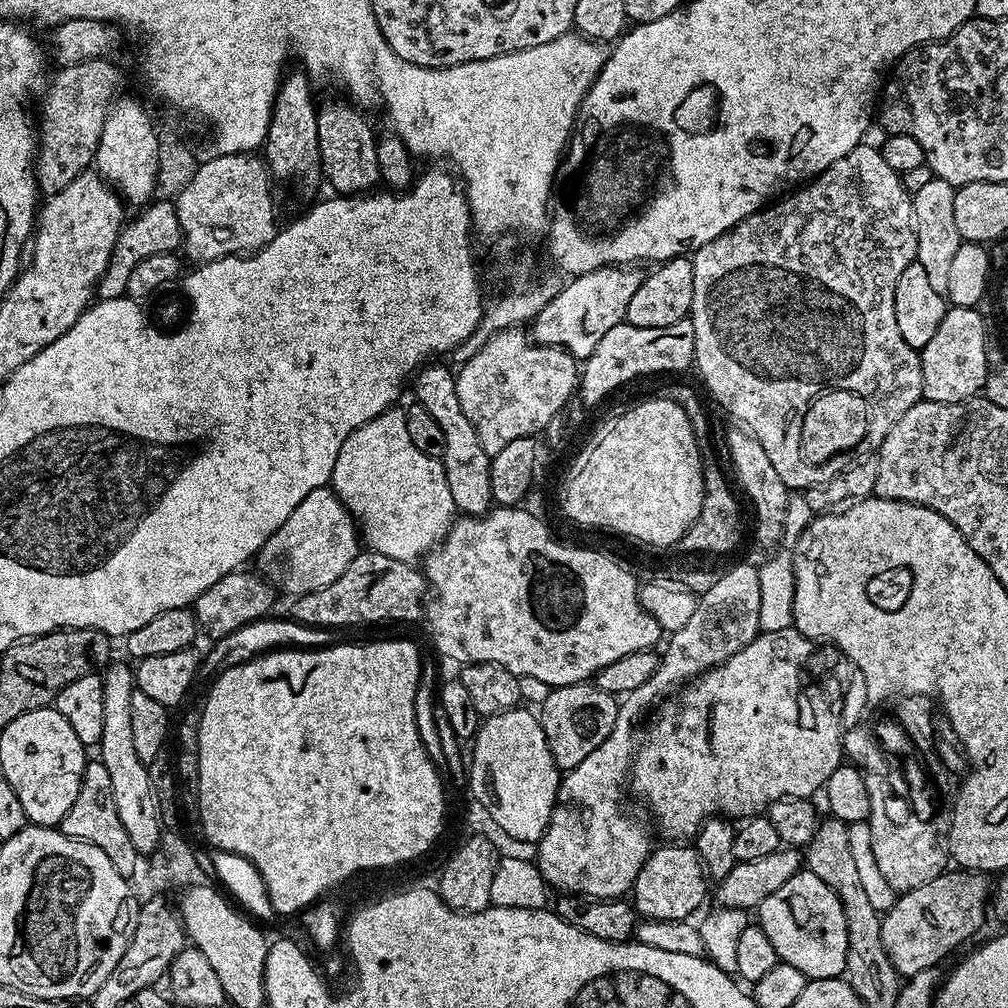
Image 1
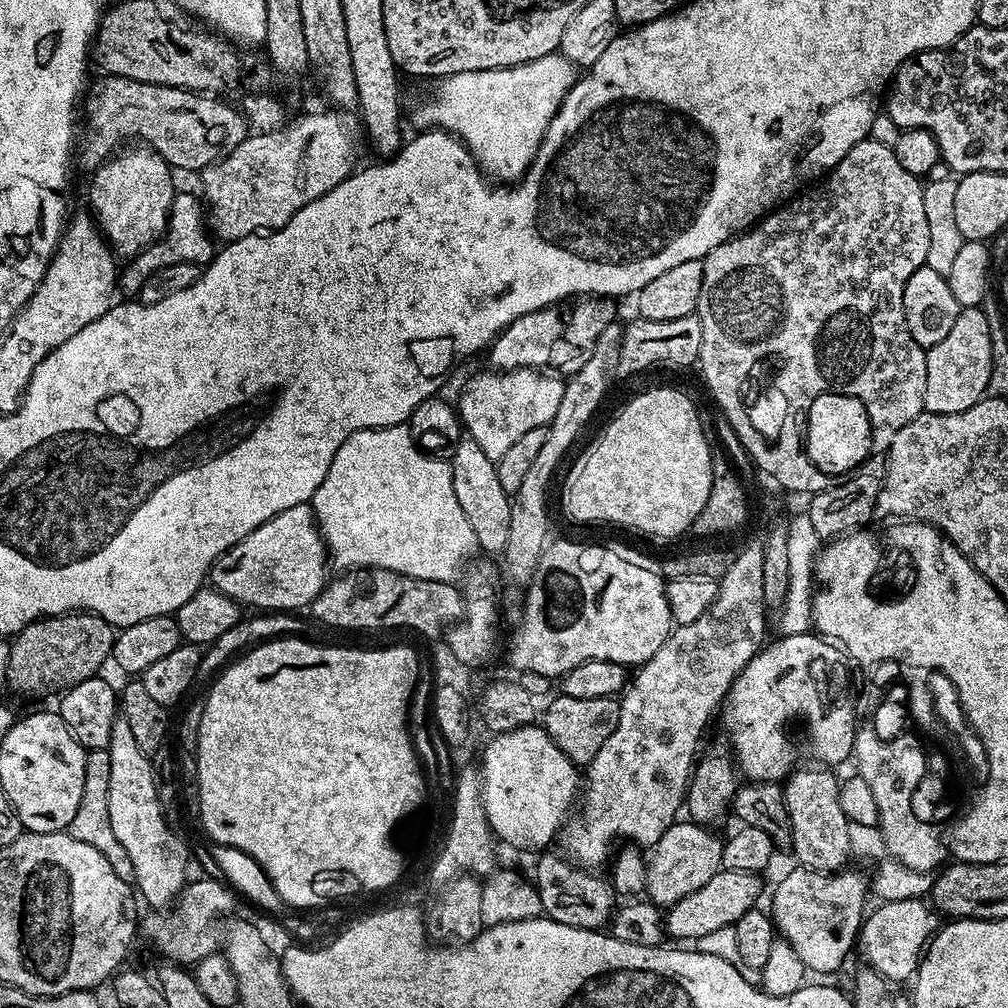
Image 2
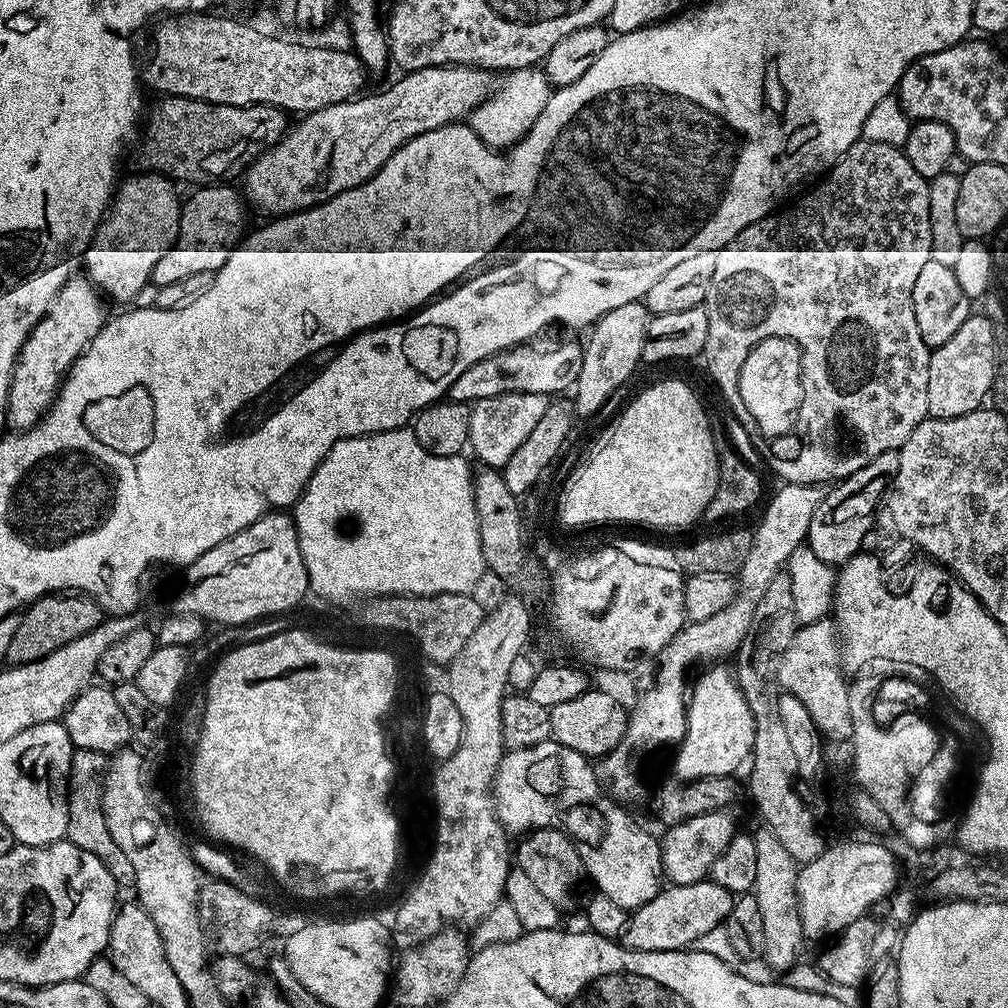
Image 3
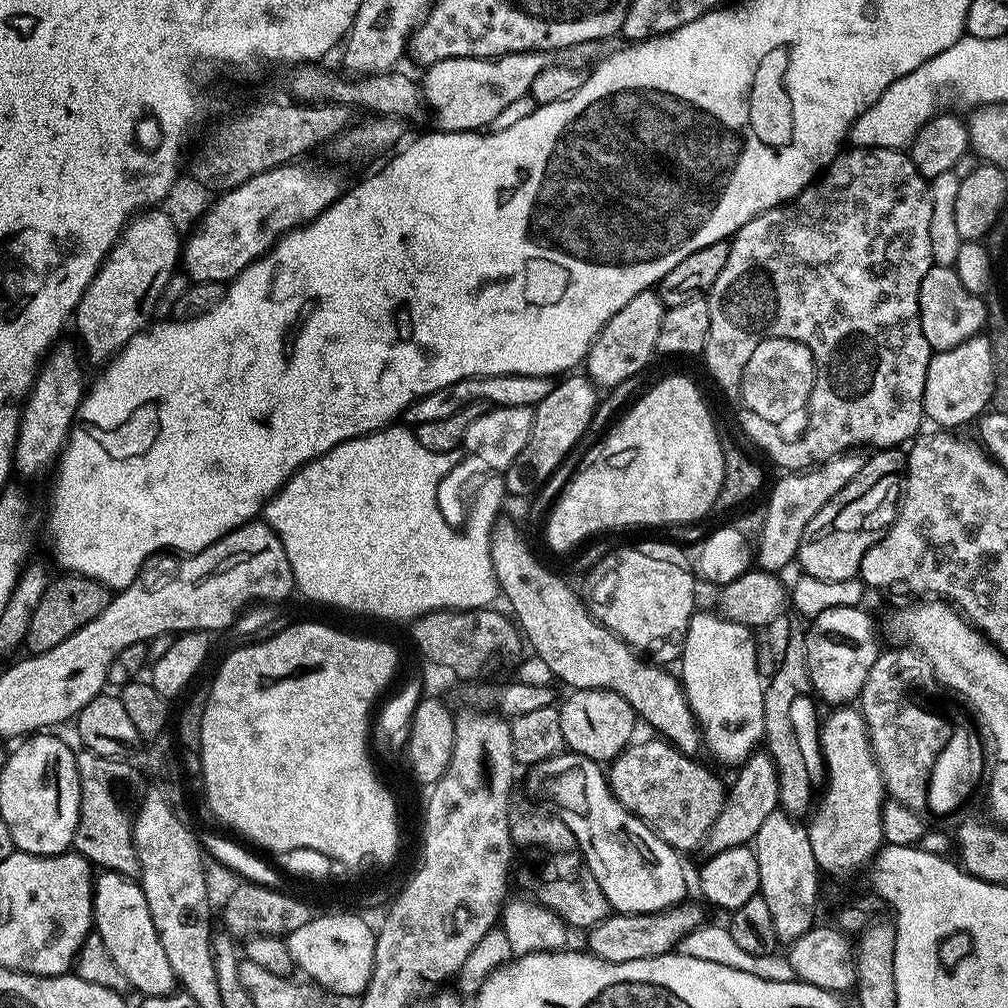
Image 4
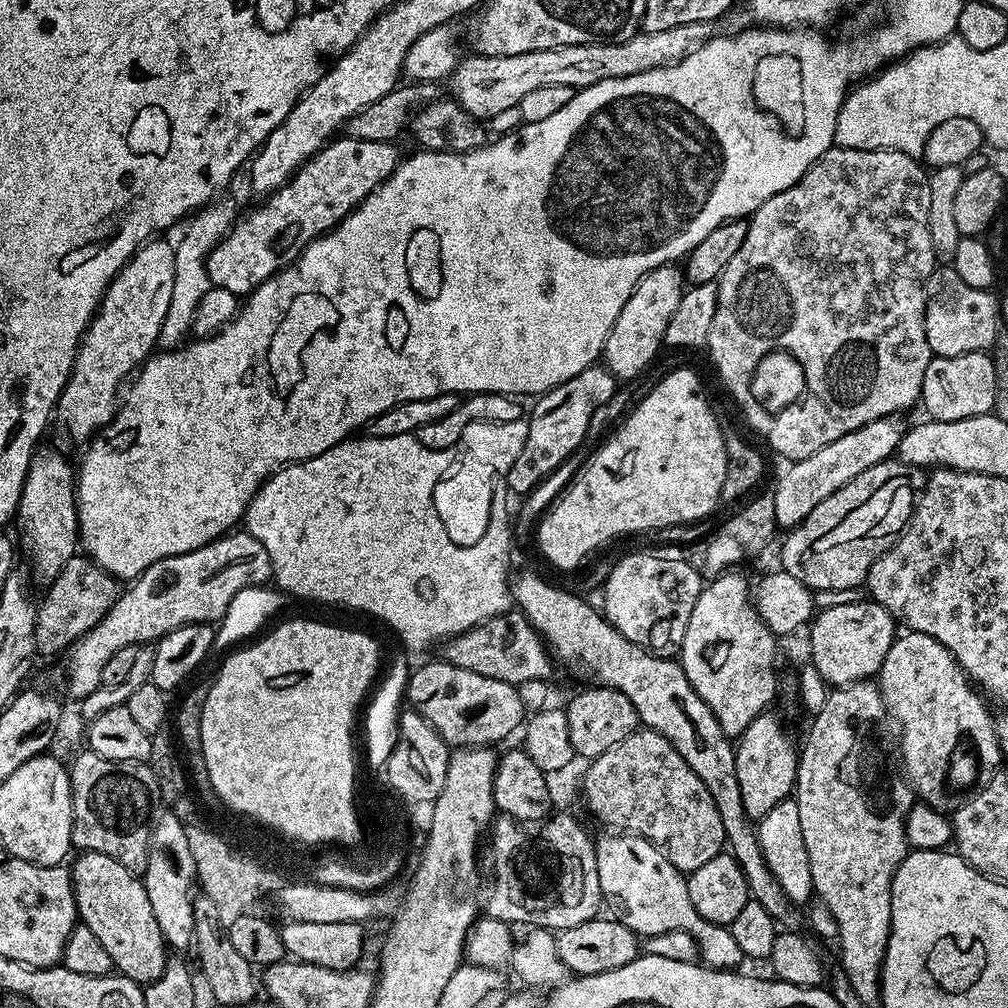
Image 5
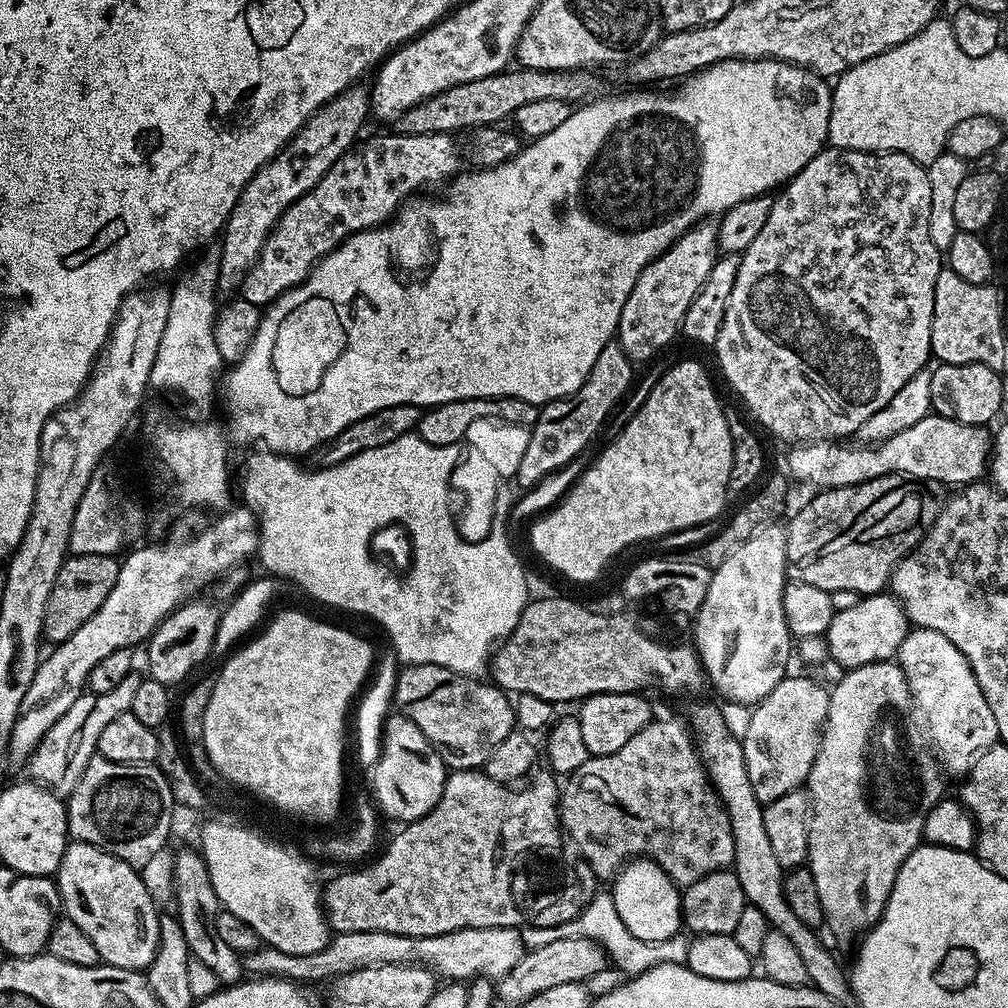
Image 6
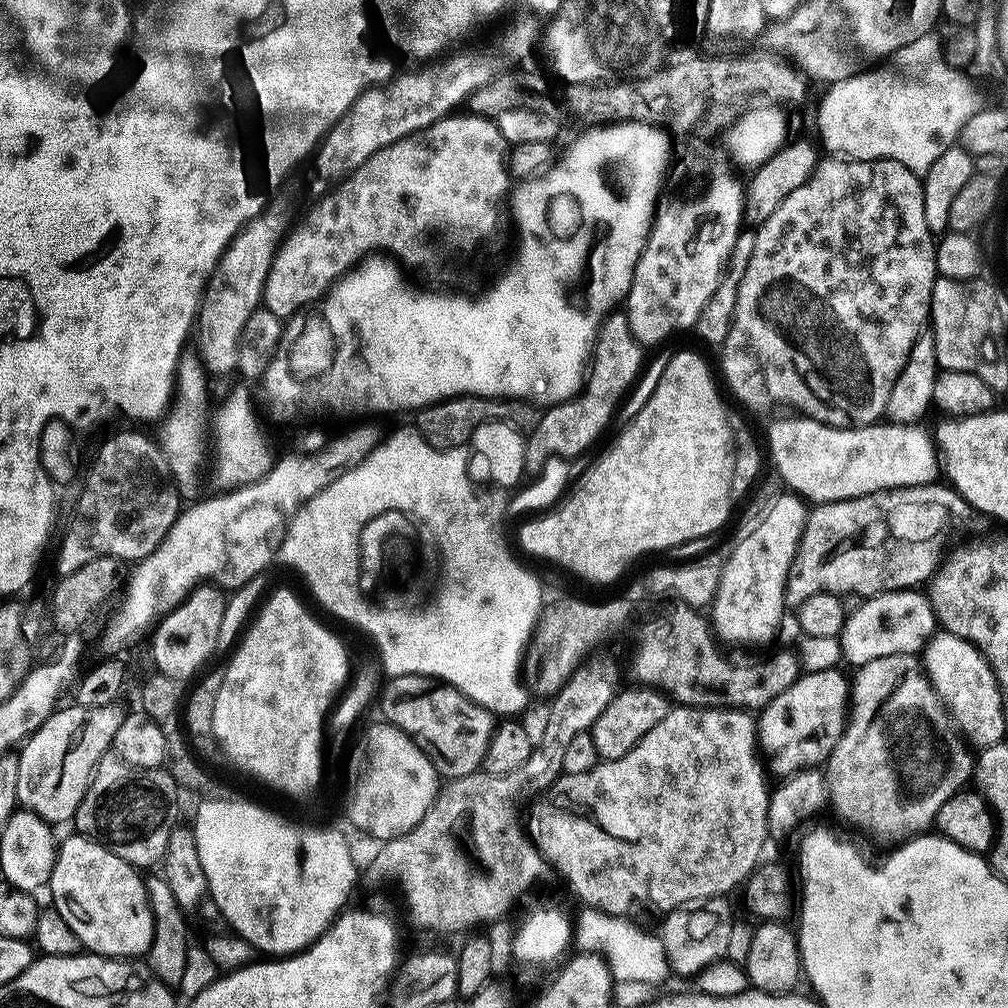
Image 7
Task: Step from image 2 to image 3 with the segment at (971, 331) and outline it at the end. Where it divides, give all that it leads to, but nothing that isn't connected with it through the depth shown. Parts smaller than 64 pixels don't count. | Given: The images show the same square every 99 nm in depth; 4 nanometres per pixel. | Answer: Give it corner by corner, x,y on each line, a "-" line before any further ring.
970,314
946,342
931,349
928,414
931,418
958,418
972,412
989,399
996,383
998,349
994,326
983,314

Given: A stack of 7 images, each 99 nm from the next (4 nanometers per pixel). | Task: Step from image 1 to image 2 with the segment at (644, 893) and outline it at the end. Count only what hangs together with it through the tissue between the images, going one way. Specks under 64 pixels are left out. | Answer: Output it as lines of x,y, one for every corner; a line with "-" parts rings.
691,820
677,821
667,828
653,845
645,867
645,895
660,908
669,908
682,898
700,890
722,868
723,839
712,834
705,825

